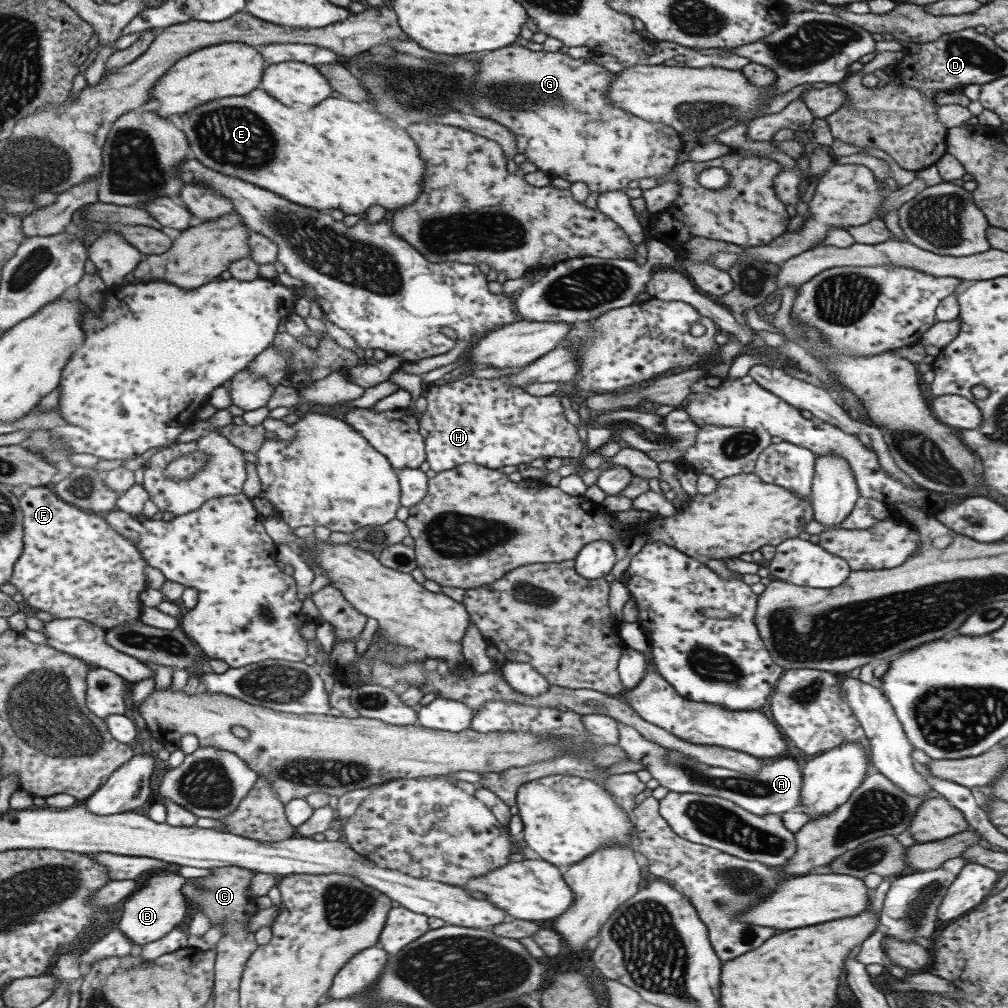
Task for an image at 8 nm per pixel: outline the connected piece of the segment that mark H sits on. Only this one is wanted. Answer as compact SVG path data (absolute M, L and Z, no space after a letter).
M465 374L452 384L432 387L426 396L426 404L426 412L421 414L419 427L424 435L426 462L437 473L468 462L496 470L505 466L530 465L539 459L568 458L578 461L586 451L577 427L566 420L565 408L558 397L531 396L522 388L508 387L503 378L486 379Z

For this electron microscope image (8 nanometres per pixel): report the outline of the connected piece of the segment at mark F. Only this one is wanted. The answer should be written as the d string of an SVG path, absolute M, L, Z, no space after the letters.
M45 486L31 487L19 497L23 513L22 554L15 562L12 576L8 583L16 586L31 608L49 612L54 618L84 619L104 631L124 623L140 620L142 611L141 594L146 582L147 562L142 558L138 546L124 538L120 532L113 530L106 522L104 515L84 511L54 496L54 491Z

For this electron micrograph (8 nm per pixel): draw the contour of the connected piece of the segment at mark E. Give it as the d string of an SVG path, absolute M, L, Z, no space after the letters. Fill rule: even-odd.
M258 88L244 96L218 98L218 100L202 104L202 106L192 107L190 112L182 114L176 122L182 128L182 132L186 132L188 142L190 142L190 149L194 152L194 158L200 160L206 168L218 170L220 174L230 174L232 178L242 178L244 182L254 182L254 186L262 186L264 190L270 190L270 192L274 192L274 194L278 194L278 196L282 196L282 198L286 198L286 200L290 200L294 204L300 204L300 206L308 206L308 208L314 208L314 210L340 210L344 214L362 216L370 206L382 206L386 210L400 210L400 208L404 208L408 204L414 204L418 194L422 192L424 172L426 172L426 164L420 158L420 150L418 150L416 142L408 136L408 132L404 128L400 128L396 122L386 120L384 116L380 116L368 104L368 102L352 102L340 96L337 98L328 97L326 100L319 102L318 106L314 106L314 108L306 108L306 106L288 108L278 98L266 94L266 90Z

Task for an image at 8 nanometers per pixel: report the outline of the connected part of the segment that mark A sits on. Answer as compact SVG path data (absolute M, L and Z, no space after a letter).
M618 720L618 744L632 762L644 764L648 767L651 778L658 780L660 786L665 785L668 790L678 792L680 794L706 794L706 796L716 796L718 798L726 798L730 802L734 802L736 806L742 806L752 814L762 816L763 814L776 814L794 810L796 806L802 803L802 767L798 765L796 759L790 756L782 756L780 758L770 759L767 764L762 766L762 770L758 774L744 774L744 772L736 772L718 766L708 766L700 761L684 755L684 753L672 749L666 749L657 742L646 740L635 728L626 726Z

